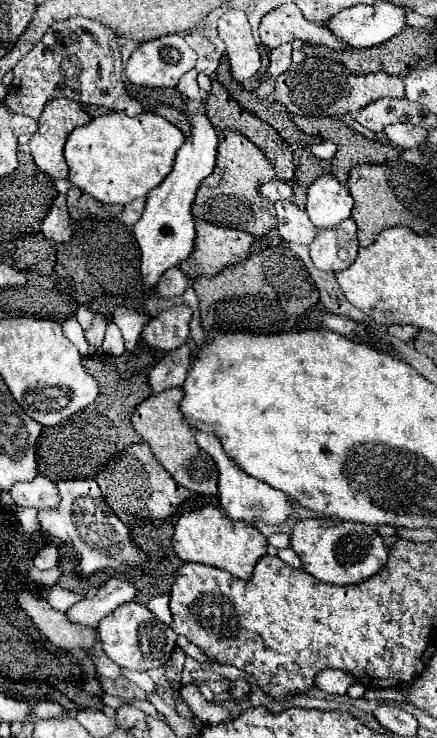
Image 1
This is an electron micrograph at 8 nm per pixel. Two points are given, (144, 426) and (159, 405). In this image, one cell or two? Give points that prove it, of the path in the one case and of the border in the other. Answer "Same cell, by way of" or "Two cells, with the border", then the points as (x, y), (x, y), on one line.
Same cell, by way of (156, 416)

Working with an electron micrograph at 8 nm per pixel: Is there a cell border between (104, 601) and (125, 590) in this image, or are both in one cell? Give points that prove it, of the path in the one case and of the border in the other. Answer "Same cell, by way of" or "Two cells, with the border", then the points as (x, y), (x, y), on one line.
Same cell, by way of (115, 596)

